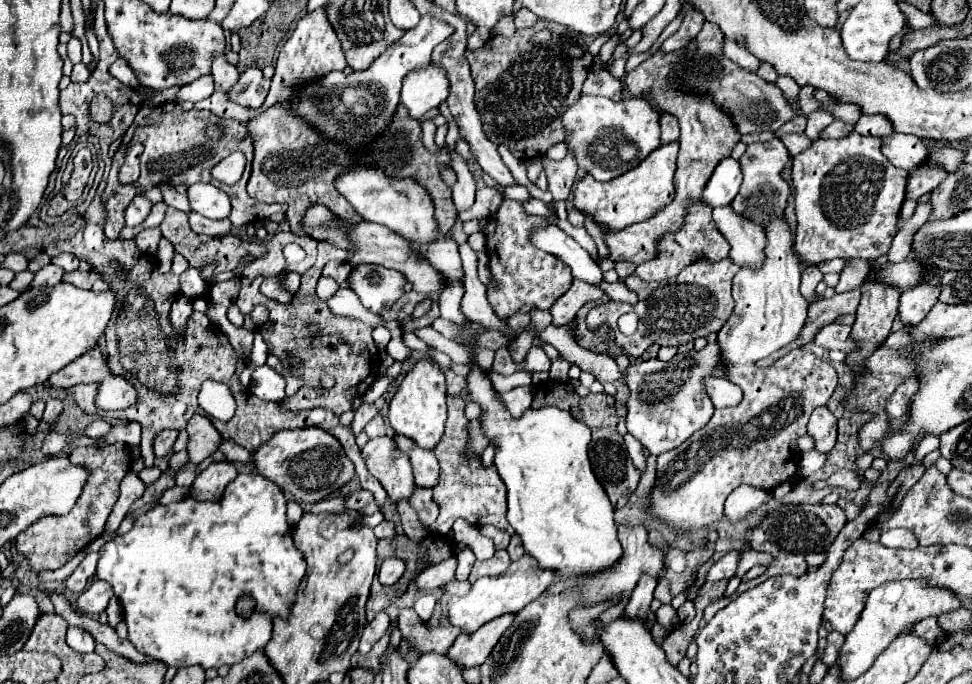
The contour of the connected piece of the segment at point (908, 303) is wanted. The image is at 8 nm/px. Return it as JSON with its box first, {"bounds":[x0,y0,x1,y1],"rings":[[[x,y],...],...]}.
{"bounds":[898,285,940,325],"rings":[[[918,285],[912,287],[910,291],[904,291],[900,295],[900,307],[898,307],[898,315],[904,321],[904,325],[920,323],[920,319],[924,319],[938,301],[938,295],[940,287],[928,287],[928,285]]]}

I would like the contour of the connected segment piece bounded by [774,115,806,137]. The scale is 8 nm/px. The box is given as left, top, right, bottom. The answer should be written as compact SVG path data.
M798 115L796 119L784 123L774 135L776 135L776 137L782 137L782 135L786 135L786 133L802 133L804 129L806 129L806 117L804 117L804 115Z

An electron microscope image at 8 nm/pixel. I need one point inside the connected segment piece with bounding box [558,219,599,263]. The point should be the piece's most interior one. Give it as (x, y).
(579, 234)

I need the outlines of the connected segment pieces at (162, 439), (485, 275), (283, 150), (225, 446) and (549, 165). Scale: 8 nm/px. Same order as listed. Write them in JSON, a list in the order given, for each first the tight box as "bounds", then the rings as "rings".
[{"bounds":[154,431,178,457],"rings":[[[162,431],[156,439],[154,439],[154,453],[156,457],[166,457],[172,451],[172,445],[178,437],[178,431]]]},{"bounds":[478,253,490,285],"rings":[[[478,253],[478,277],[486,285],[490,281],[490,269],[488,269],[488,255]]]},{"bounds":[244,103,362,235],"rings":[[[282,103],[264,109],[264,113],[256,115],[244,125],[248,127],[248,133],[252,135],[254,141],[254,161],[252,175],[248,181],[248,195],[264,203],[286,203],[288,205],[286,217],[294,233],[300,235],[302,231],[300,221],[304,217],[304,211],[312,203],[324,203],[342,221],[348,223],[362,221],[360,215],[352,209],[352,205],[334,189],[334,179],[348,167],[352,151],[320,137],[300,117],[286,111]]]},{"bounds":[218,439,252,463],"rings":[[[222,439],[218,451],[222,451],[226,455],[226,459],[232,461],[232,463],[236,463],[236,461],[248,463],[252,459],[252,455],[248,451],[244,451],[244,447],[240,447],[238,443],[234,443],[232,439]]]},{"bounds":[542,153,578,215],"rings":[[[568,153],[562,161],[550,161],[548,157],[542,158],[543,169],[548,173],[548,185],[550,185],[550,193],[552,193],[552,203],[548,203],[550,211],[554,211],[556,215],[556,203],[558,201],[566,201],[570,195],[570,189],[576,181],[576,171],[578,165],[572,157],[572,153]]]}]

